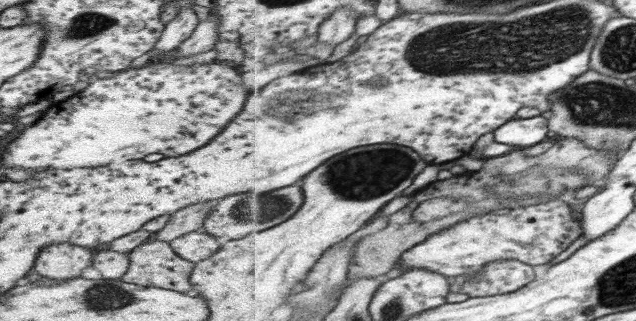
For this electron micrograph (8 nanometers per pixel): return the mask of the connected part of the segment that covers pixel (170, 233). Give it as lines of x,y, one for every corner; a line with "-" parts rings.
217,200
203,201
187,205
172,215
168,221
158,230
152,233
151,237
158,241
172,241
175,237
180,237
192,231
201,231
203,219
211,207
217,204

